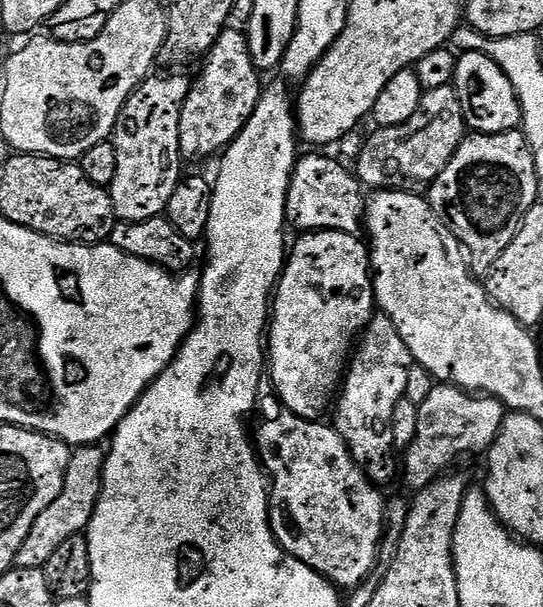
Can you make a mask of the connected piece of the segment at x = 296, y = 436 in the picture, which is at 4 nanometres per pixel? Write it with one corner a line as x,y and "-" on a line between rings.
263,384
257,393
261,431
255,434
255,449
267,471
269,487
269,523
278,544
290,558
298,558
338,588
354,588
371,573
377,563
383,531
386,529
387,498
368,478
351,456
340,432
313,418
300,418
281,405
272,385

